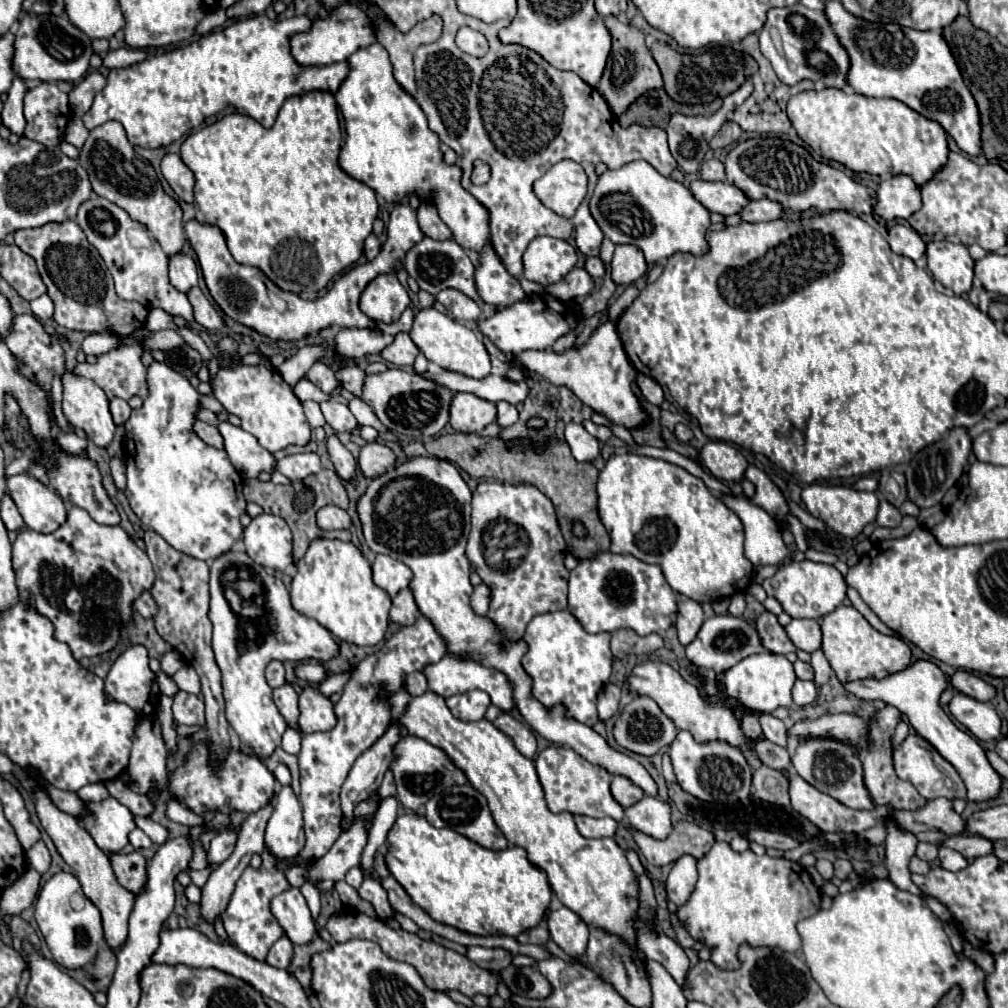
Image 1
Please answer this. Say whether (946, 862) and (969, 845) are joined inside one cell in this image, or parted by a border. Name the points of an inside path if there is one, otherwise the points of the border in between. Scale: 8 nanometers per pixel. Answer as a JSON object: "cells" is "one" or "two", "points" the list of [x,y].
{"cells":"two","points":[[940,846],[946,846],[952,848],[953,850],[957,850],[957,852],[960,852],[969,862]]}

